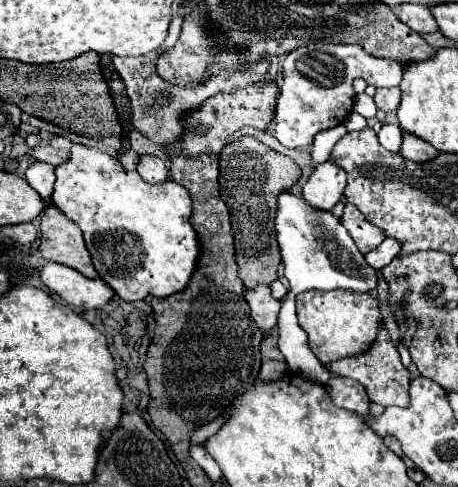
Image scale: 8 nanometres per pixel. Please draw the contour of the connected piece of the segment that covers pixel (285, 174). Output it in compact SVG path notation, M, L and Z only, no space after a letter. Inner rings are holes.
M241 137L221 151L219 171L221 199L229 207L235 233L235 259L239 265L239 279L243 281L245 289L269 285L277 279L277 269L281 263L281 253L275 237L277 197L299 181L301 169L293 159L269 149L255 137Z

